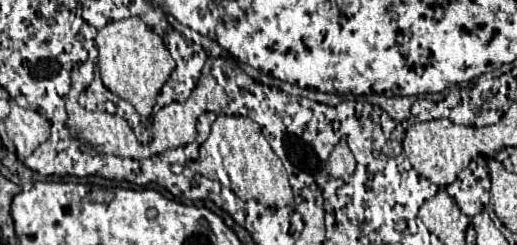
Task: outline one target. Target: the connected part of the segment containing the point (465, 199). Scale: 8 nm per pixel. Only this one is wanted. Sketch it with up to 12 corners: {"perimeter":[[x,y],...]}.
{"perimeter":[[483,156],[446,187],[460,211],[482,211],[491,181]]}

